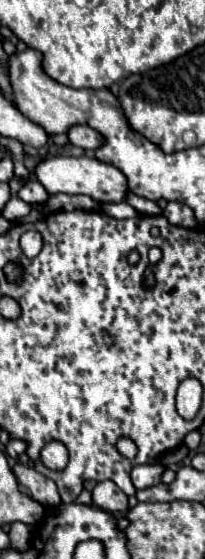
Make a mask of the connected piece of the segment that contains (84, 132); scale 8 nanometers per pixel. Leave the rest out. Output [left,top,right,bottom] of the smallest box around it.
[68,125,104,151]

